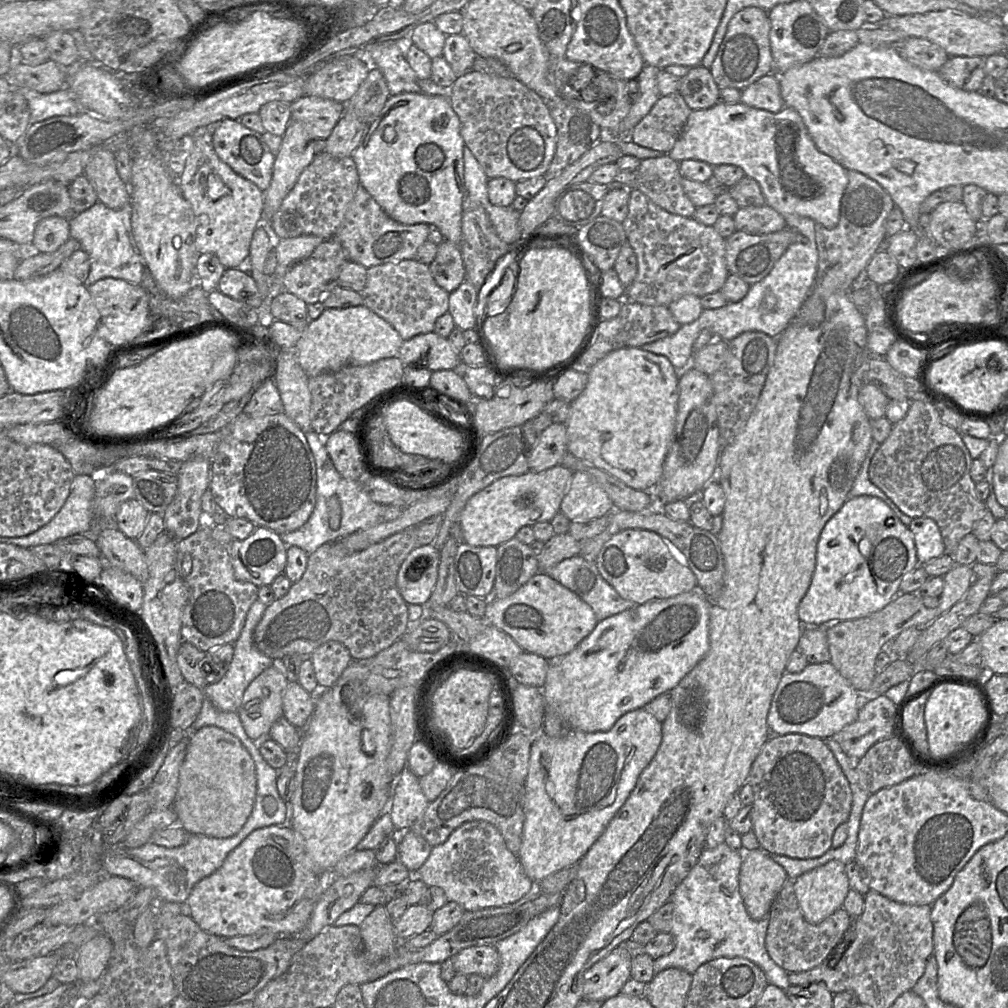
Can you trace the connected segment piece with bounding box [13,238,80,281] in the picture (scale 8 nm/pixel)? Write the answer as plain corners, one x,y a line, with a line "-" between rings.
69,238
66,243
53,253
39,252
34,256
29,256
18,265
13,279
27,281
46,276
57,270
67,258
79,249
79,242

